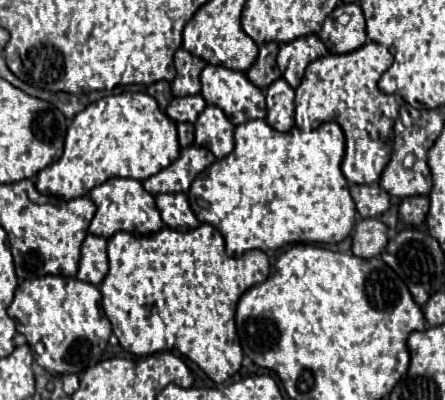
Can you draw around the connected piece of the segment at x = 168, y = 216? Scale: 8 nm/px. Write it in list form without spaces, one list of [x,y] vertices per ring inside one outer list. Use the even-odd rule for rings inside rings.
[[[174,192],[174,194],[158,194],[156,196],[156,206],[162,214],[162,220],[168,228],[174,230],[194,230],[200,226],[198,218],[194,216],[188,198],[184,192]]]

